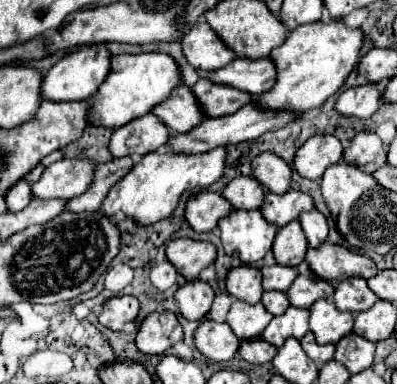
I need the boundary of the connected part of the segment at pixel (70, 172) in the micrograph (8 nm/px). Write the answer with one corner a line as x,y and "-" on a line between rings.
59,160
45,168
39,182
33,184
33,200
71,200
83,194
93,182
95,162
91,160

